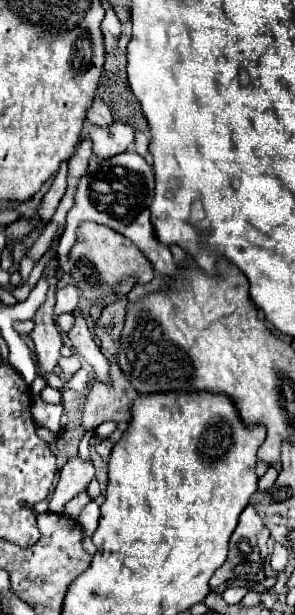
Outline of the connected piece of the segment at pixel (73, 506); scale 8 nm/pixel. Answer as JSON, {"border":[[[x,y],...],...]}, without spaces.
{"border":[[[82,491],[82,493],[80,493],[80,495],[76,495],[72,501],[68,501],[68,503],[66,503],[66,507],[64,507],[64,515],[66,515],[66,517],[70,517],[70,519],[78,519],[78,515],[80,515],[82,507],[84,507],[88,501],[90,501],[90,497],[86,495],[86,491]]]}

